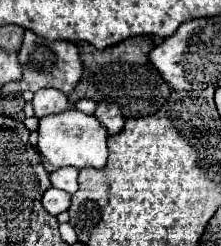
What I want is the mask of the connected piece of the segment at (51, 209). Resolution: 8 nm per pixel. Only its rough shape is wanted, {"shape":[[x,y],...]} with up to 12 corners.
{"shape":[[50,187],[42,205],[50,215],[70,207],[70,195]]}

